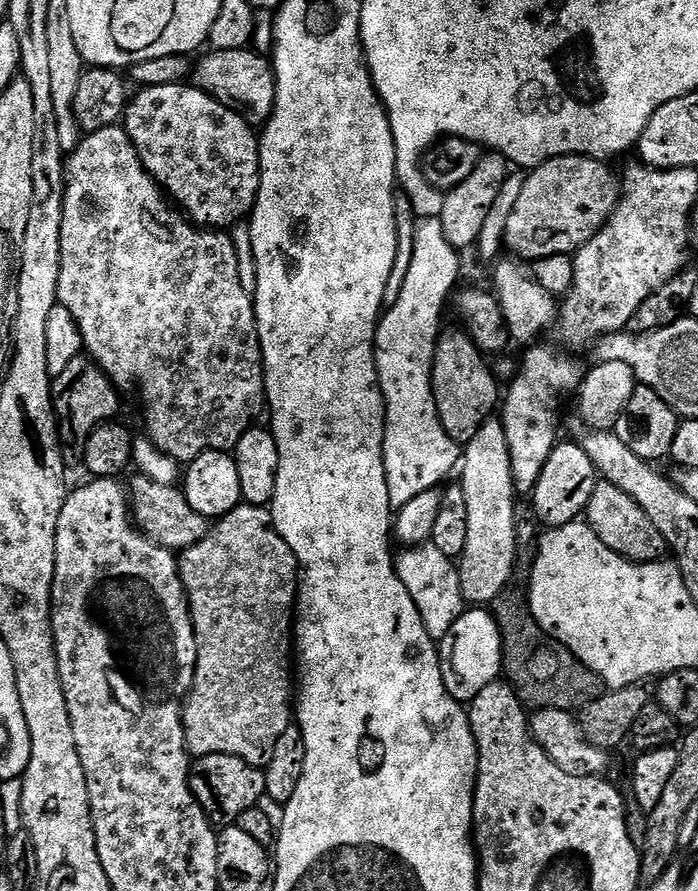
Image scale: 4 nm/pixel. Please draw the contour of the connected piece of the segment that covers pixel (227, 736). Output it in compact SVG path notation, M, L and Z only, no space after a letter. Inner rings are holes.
M244 502L228 515L219 517L211 531L201 535L197 544L183 549L178 563L180 581L184 583L184 591L188 593L192 625L196 627L196 683L192 685L190 699L183 705L184 743L189 753L196 758L210 754L230 754L263 769L270 762L270 754L274 754L274 742L282 738L282 734L294 720L294 688L293 685L292 688L288 685L288 651L291 653L294 648L294 609L298 595L296 556L277 534L272 524L271 511L267 507Z

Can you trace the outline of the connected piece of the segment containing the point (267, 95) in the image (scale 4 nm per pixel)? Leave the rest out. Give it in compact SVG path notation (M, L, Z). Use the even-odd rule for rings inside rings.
M209 51L209 56L202 57L200 64L198 60L198 71L194 80L203 92L232 108L249 124L263 126L268 123L273 110L276 109L276 74L265 57L263 60L258 53L252 51Z

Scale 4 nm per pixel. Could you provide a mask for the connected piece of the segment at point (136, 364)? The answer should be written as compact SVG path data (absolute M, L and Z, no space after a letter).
M117 126L115 128L103 128L97 132L91 132L85 135L75 152L71 153L66 160L66 183L64 186L64 209L62 210L62 230L60 231L60 273L58 274L58 290L56 291L56 298L59 304L64 306L76 320L77 326L80 328L81 338L83 340L83 347L90 353L91 359L95 360L105 372L108 373L113 384L123 386L123 384L132 384L136 380L136 375L141 372L145 376L144 384L148 387L148 396L152 399L152 409L148 412L148 432L153 444L164 452L166 455L172 457L177 462L191 462L200 456L203 452L210 452L213 450L232 450L235 449L236 444L247 433L250 425L253 423L252 411L256 408L256 403L261 403L262 397L265 395L264 391L264 366L260 354L260 336L256 333L256 314L254 311L253 297L242 290L239 285L238 272L238 258L236 257L235 246L231 239L222 237L215 231L200 231L197 230L191 223L183 222L184 224L176 224L174 217L168 213L166 205L160 201L162 197L161 189L158 187L155 180L149 176L145 171L144 165L140 163L140 156L136 152L136 147L132 145L132 140L129 139L127 132L123 127Z

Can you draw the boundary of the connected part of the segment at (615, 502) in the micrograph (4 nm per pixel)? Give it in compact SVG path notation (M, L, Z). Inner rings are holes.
M600 482L588 500L586 523L591 535L597 536L610 550L625 556L634 564L651 564L659 561L666 545L662 534L650 522L648 515L618 486Z

